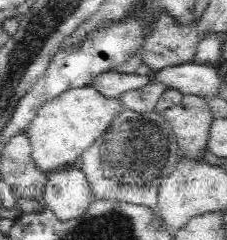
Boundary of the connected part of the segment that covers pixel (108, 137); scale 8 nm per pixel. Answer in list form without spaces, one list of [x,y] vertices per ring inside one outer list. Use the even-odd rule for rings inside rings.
[[[125,110],[119,113],[111,126],[94,140],[81,156],[81,171],[92,189],[92,199],[123,200],[143,204],[152,210],[154,224],[161,224],[158,208],[158,189],[161,180],[170,176],[181,158],[181,147],[166,118],[155,112]],[[130,200],[130,201],[125,201]]]

